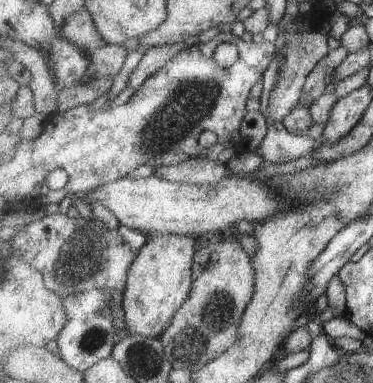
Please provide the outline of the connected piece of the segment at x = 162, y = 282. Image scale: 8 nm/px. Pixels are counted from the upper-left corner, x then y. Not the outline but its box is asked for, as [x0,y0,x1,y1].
[123,234,197,338]

